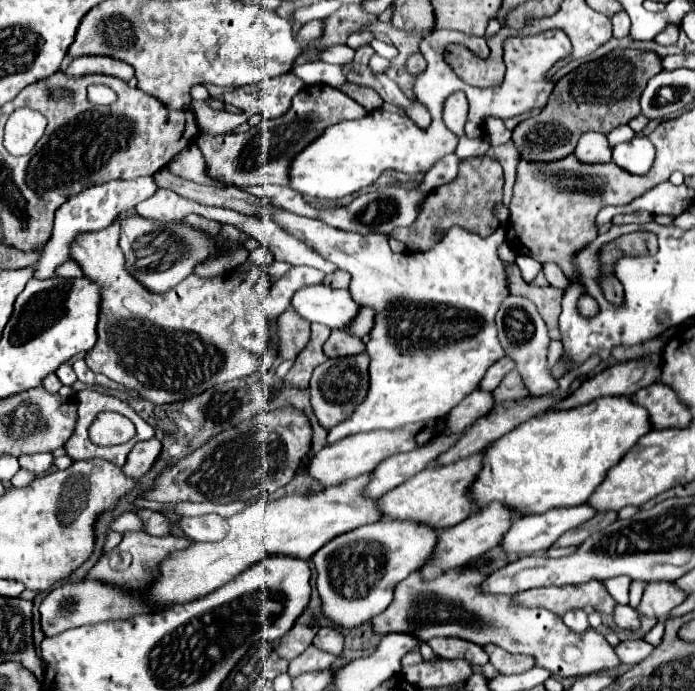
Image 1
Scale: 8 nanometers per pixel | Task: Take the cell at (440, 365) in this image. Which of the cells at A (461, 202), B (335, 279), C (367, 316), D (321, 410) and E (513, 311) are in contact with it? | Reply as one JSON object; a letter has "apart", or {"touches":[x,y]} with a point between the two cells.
{"A":{"touches":[447,231]},"B":{"touches":[348,273]},"C":{"touches":[374,316]},"D":{"touches":[364,398]},"E":{"touches":[496,326]}}

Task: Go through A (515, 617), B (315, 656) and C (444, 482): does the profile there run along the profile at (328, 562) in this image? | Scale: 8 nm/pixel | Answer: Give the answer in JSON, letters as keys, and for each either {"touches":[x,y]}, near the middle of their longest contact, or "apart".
{"A":{"touches":[393,593]},"B":"apart","C":{"touches":[414,521]}}

